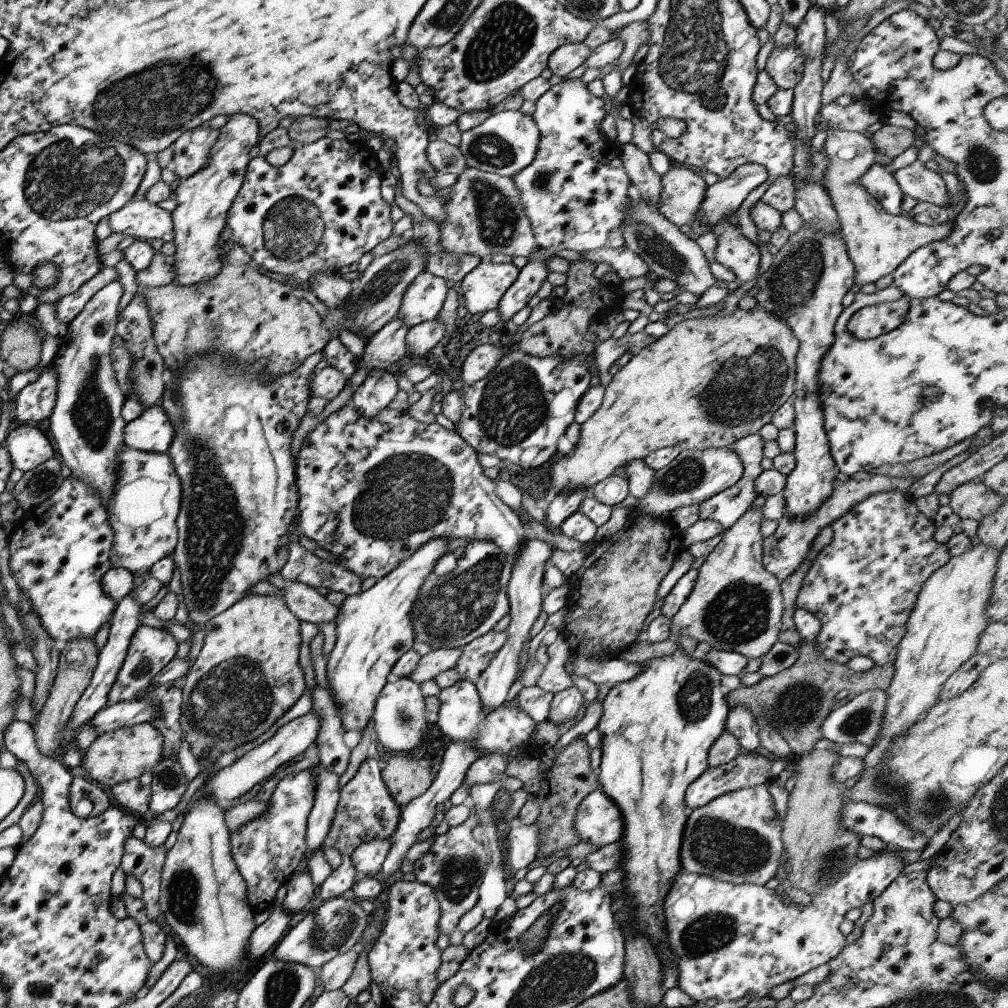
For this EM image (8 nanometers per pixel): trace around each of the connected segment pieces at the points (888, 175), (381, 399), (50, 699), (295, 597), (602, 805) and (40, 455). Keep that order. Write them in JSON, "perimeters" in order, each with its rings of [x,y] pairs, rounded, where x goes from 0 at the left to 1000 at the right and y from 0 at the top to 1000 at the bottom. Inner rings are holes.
{"perimeters":[[[[867,160],[860,171],[850,181],[852,185],[858,187],[858,190],[872,200],[876,210],[882,213],[893,213],[895,202],[895,191],[888,182],[888,175],[880,165],[874,165],[871,160]]],[[[366,366],[360,376],[351,383],[347,400],[357,412],[366,415],[384,404],[394,388],[390,369]]],[[[78,632],[74,635],[67,635],[63,644],[58,647],[58,656],[56,659],[56,668],[49,684],[44,699],[40,704],[39,710],[32,718],[34,726],[34,737],[37,744],[43,749],[56,752],[61,747],[61,725],[64,717],[67,717],[72,701],[84,683],[88,679],[92,669],[98,643],[90,632]]],[[[277,567],[267,570],[264,574],[271,581],[281,585],[280,594],[285,603],[296,613],[297,617],[331,617],[335,603],[325,598],[321,591],[304,579],[293,576],[282,576]]],[[[590,781],[574,795],[567,820],[576,835],[597,840],[616,831],[618,815],[614,810],[610,796]]],[[[34,423],[11,427],[4,435],[4,438],[4,445],[10,452],[12,464],[23,468],[35,464],[53,452],[51,440]]]]}

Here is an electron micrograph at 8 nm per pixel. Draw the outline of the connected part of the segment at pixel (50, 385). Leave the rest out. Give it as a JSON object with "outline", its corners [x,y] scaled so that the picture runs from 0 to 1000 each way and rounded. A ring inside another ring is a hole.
{"outline":[[[49,360],[34,379],[24,383],[17,391],[13,403],[19,419],[39,419],[48,415],[56,394],[56,368]]]}

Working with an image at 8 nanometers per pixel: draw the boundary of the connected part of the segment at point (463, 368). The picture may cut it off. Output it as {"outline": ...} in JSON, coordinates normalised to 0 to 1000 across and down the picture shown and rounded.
{"outline":[[[487,340],[473,342],[456,363],[456,377],[458,380],[468,382],[477,377],[493,361],[500,347],[497,343]]]}

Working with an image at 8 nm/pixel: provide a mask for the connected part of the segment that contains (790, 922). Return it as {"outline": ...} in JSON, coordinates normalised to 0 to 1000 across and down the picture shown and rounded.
{"outline":[[[873,843],[870,844],[870,847],[868,849],[864,849],[864,851],[858,851],[858,853],[850,853],[846,859],[842,859],[828,875],[824,875],[824,877],[818,877],[811,887],[807,887],[807,889],[804,889],[804,894],[801,898],[796,898],[796,897],[790,897],[785,895],[783,891],[781,893],[783,895],[779,896],[777,895],[772,888],[769,887],[769,883],[763,883],[762,881],[759,881],[757,878],[749,878],[749,877],[744,877],[744,876],[738,876],[738,877],[726,877],[726,876],[721,876],[719,874],[713,874],[711,871],[705,871],[705,869],[699,869],[699,868],[691,868],[688,866],[682,866],[679,865],[677,862],[672,865],[672,869],[670,869],[670,877],[666,879],[666,885],[662,885],[662,889],[660,889],[660,893],[658,893],[658,905],[660,905],[660,921],[662,921],[662,937],[664,937],[664,942],[670,946],[670,950],[672,950],[672,980],[678,984],[678,986],[682,986],[686,992],[690,995],[691,997],[696,997],[700,992],[703,992],[705,990],[708,990],[711,992],[711,994],[723,994],[726,992],[731,992],[739,989],[740,987],[744,987],[745,992],[752,992],[754,990],[763,990],[763,983],[765,980],[769,980],[769,978],[773,978],[773,976],[777,976],[777,974],[781,974],[781,972],[787,972],[791,970],[792,968],[799,966],[803,962],[810,960],[811,958],[814,958],[815,956],[819,956],[824,952],[824,950],[827,950],[834,944],[834,942],[837,940],[837,936],[838,936],[838,929],[832,925],[832,917],[837,913],[837,907],[841,904],[844,903],[844,901],[851,901],[853,899],[856,899],[858,895],[862,894],[865,895],[888,871],[891,871],[893,869],[893,866],[896,864],[896,862],[900,859],[900,855],[896,855],[896,851],[894,851],[894,847],[892,845],[886,845],[886,843]]]}

